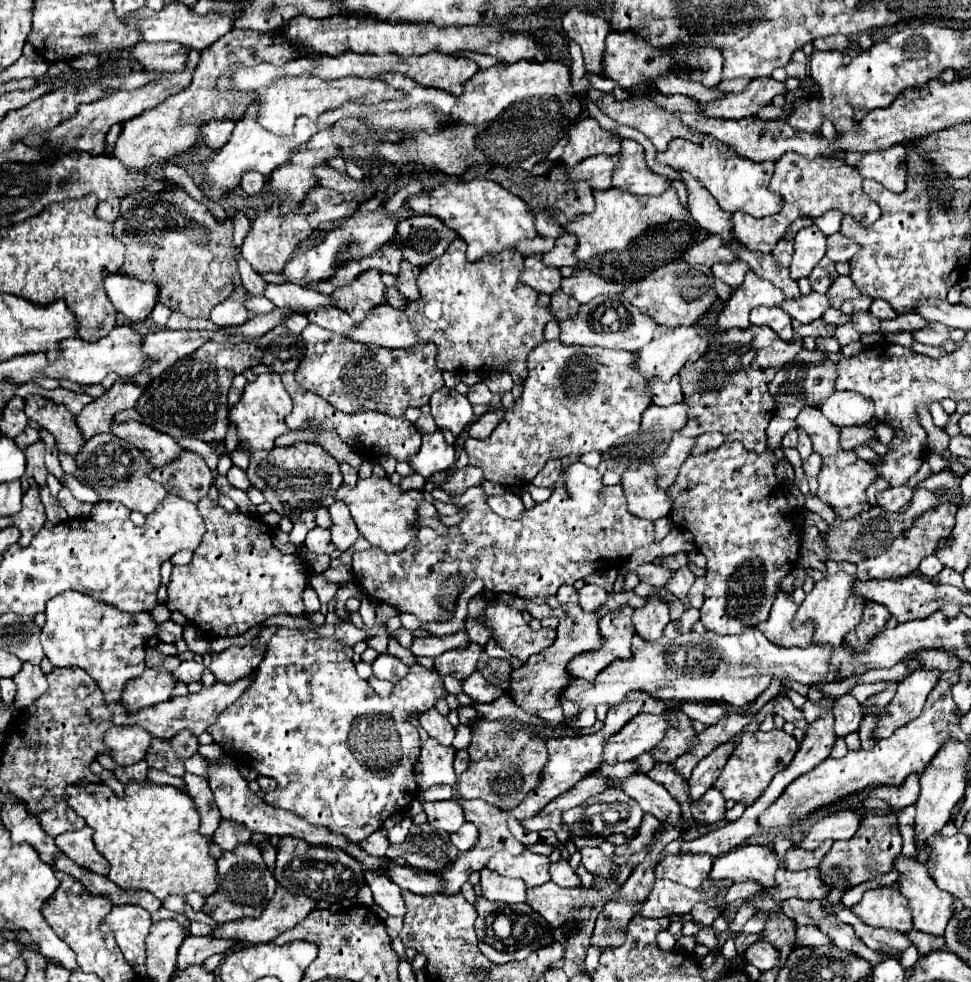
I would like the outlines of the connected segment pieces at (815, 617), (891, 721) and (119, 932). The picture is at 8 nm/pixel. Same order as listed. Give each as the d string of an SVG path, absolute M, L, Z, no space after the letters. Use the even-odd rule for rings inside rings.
M837 573L837 575L827 575L825 579L815 583L813 591L807 593L803 605L795 613L793 627L799 627L801 623L809 621L809 623L813 623L813 629L815 629L815 633L813 633L815 645L839 647L843 643L845 633L849 633L853 627L857 627L857 623L861 621L861 615L863 615L863 599L853 595L855 581L857 579L849 577L847 573Z
M917 669L913 675L905 677L897 687L895 697L885 707L885 715L877 717L877 725L873 729L873 739L889 737L895 729L899 729L901 725L915 719L921 713L927 695L937 685L939 675L941 675L939 671Z
M137 905L113 907L103 925L107 931L113 933L127 963L145 963L145 937L151 927L149 911Z

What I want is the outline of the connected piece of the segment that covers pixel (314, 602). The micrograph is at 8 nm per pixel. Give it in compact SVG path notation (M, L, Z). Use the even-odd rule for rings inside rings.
M307 587L307 589L303 591L303 601L305 601L305 613L307 613L307 615L319 611L319 597L317 597L317 593L315 593L313 587Z

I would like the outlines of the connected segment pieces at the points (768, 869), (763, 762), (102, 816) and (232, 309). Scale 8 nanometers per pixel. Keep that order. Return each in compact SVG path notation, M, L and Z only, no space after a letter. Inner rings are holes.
M743 845L743 847L729 851L727 855L715 857L709 877L713 880L727 877L733 881L757 881L757 883L761 883L761 887L771 889L775 883L775 871L777 871L777 855L771 847L767 847L767 845Z
M773 729L769 733L763 733L763 731L739 733L733 739L729 739L729 743L733 743L733 751L727 759L725 769L715 781L715 789L721 791L723 799L733 799L743 805L749 805L761 797L761 791L765 791L773 775L777 771L783 771L793 761L793 755L797 753L797 747L799 747L795 737L787 735L781 729Z
M151 781L141 783L127 783L125 797L117 797L111 787L107 785L91 785L81 783L81 787L69 787L67 803L75 809L77 815L85 819L85 823L95 829L93 843L95 849L109 861L111 873L109 879L121 889L147 889L157 899L165 899L169 895L189 895L197 891L203 897L213 895L217 891L217 859L211 853L213 837L199 833L199 811L193 799L169 785L155 785Z
M237 287L233 291L233 295L229 295L223 303L219 303L217 307L213 307L211 311L211 321L217 327L231 327L231 325L241 325L247 321L247 311L243 307L243 299L245 299L247 291L245 287Z

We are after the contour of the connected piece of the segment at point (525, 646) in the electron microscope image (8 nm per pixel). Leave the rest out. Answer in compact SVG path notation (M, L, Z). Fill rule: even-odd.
M489 603L477 619L491 629L493 639L501 649L521 659L523 663L531 655L541 653L555 639L553 629L543 627L541 631L533 631L523 619L521 611L503 603Z

